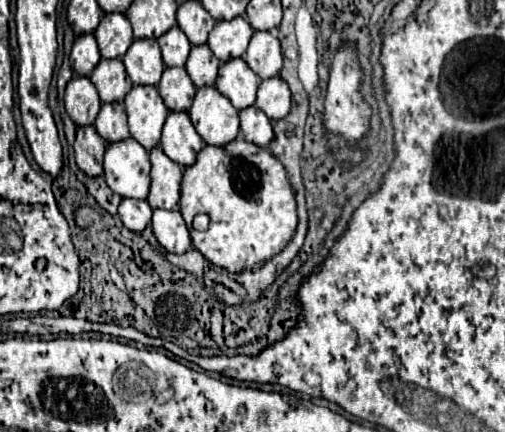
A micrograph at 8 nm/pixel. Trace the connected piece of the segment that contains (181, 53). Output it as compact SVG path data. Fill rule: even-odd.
M171 27L165 35L161 35L159 47L161 47L163 61L167 67L183 67L189 57L191 43L179 27Z

